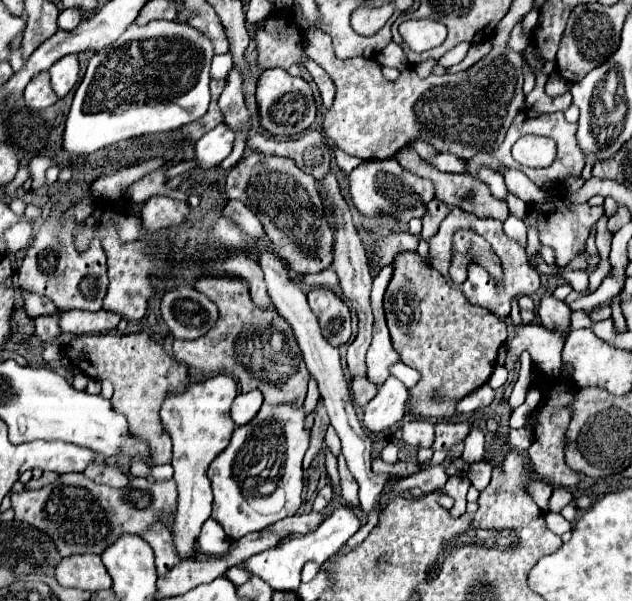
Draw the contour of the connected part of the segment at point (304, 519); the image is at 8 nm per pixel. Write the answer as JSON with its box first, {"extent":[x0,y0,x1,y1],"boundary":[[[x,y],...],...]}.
{"extent":[263,513,327,535],"boundary":[[[305,513],[305,515],[293,515],[293,517],[285,517],[269,527],[265,527],[263,531],[269,533],[277,533],[277,535],[289,535],[289,533],[307,533],[311,529],[315,529],[327,515],[323,513]]]}

